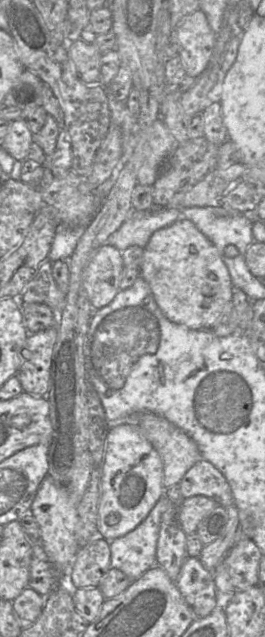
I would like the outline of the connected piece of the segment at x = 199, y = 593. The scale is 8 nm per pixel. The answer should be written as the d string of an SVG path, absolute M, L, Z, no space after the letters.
M187 557L175 581L196 618L204 618L217 607L213 571L207 570L200 559Z

